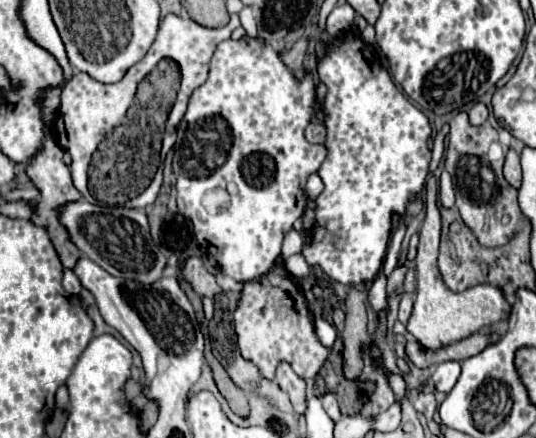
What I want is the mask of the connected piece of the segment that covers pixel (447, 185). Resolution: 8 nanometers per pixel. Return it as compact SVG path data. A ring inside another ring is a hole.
M443 171L439 177L439 201L443 203L443 207L455 205L455 186L453 178L447 171Z

